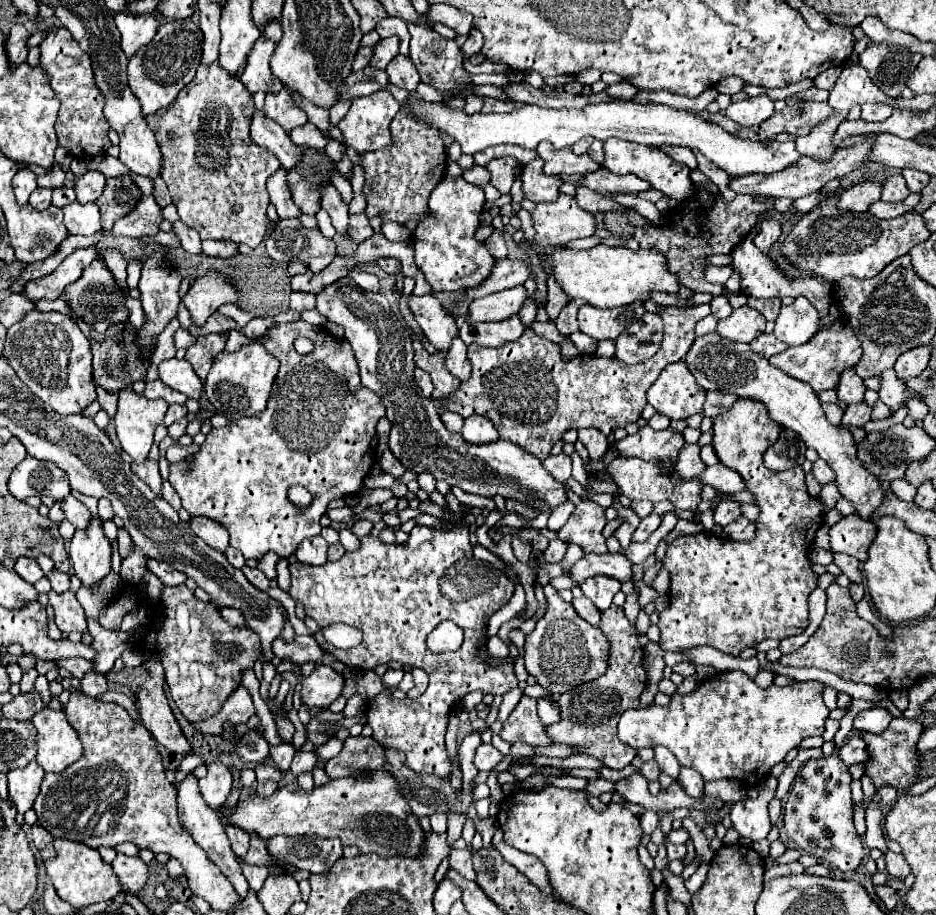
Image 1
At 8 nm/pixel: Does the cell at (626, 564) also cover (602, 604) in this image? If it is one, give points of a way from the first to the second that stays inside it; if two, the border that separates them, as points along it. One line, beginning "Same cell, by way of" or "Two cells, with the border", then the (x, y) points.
Two cells, with the border (580, 585), (585, 580), (587, 580), (587, 578), (592, 578), (593, 576), (598, 575), (611, 577), (612, 579), (618, 580), (621, 583)

